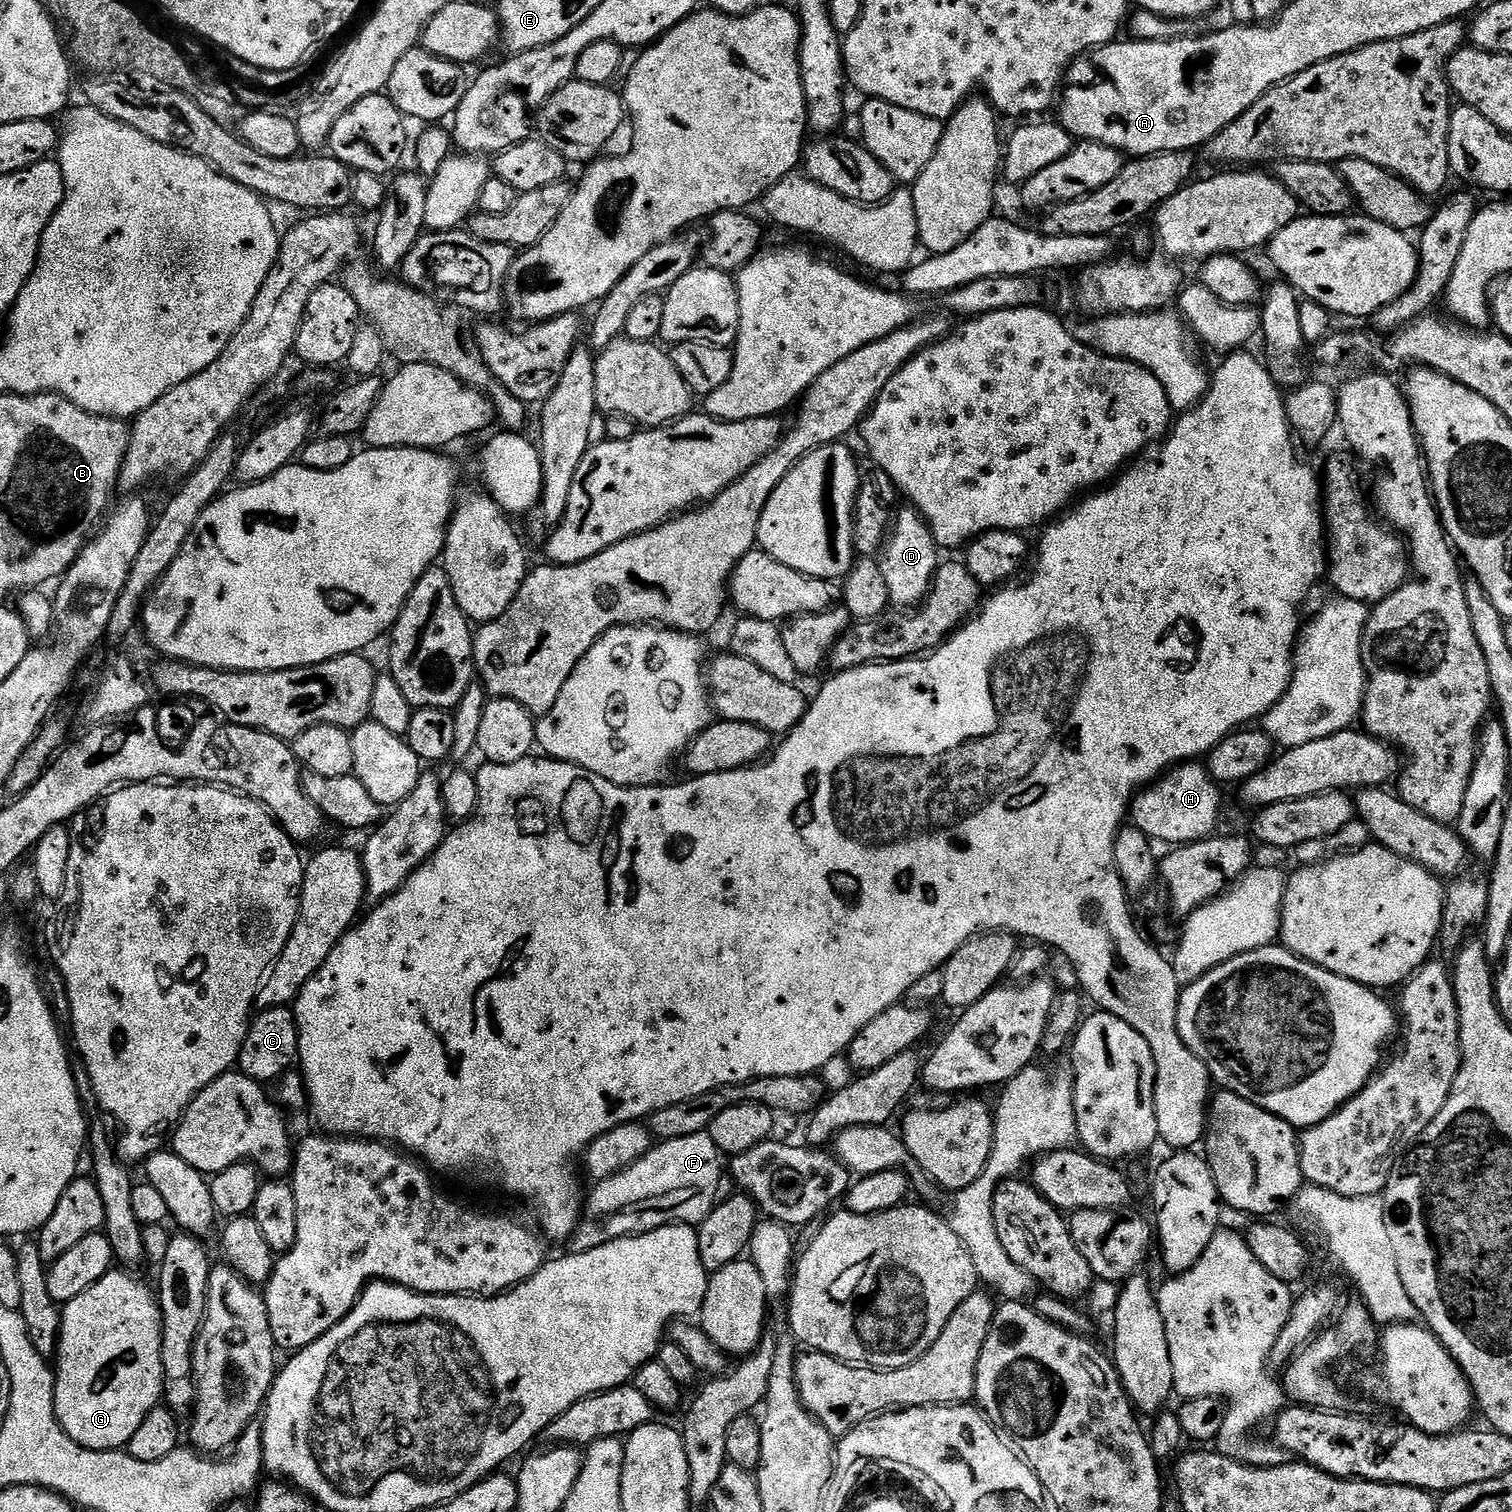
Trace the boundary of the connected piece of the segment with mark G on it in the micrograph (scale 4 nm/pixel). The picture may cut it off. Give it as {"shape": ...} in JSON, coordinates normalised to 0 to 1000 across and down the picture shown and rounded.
{"shape":[[[75,840],[57,856],[42,863],[36,907],[37,939],[42,948],[63,960],[84,958],[91,943],[97,940],[108,922],[104,855],[86,842]]]}

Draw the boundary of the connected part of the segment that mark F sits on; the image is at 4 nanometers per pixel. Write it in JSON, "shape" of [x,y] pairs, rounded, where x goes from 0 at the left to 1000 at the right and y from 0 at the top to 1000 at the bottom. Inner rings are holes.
{"shape":[[[462,749],[462,750],[456,750],[456,753],[446,753],[445,754],[440,754],[435,756],[431,759],[425,766],[422,766],[422,769],[419,769],[419,771],[417,771],[414,774],[406,776],[403,779],[396,781],[394,784],[392,788],[390,788],[388,791],[388,796],[385,800],[384,805],[384,810],[377,818],[377,825],[379,828],[387,828],[388,827],[393,827],[396,824],[401,824],[401,821],[406,821],[412,817],[421,817],[425,815],[429,815],[433,812],[437,812],[441,810],[457,810],[462,811],[465,807],[471,802],[471,800],[475,796],[476,788],[476,767],[478,768],[478,763],[475,761],[475,758],[472,758],[472,753],[470,753],[468,749]]]}

